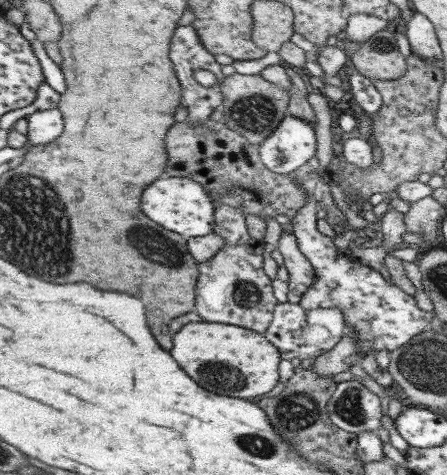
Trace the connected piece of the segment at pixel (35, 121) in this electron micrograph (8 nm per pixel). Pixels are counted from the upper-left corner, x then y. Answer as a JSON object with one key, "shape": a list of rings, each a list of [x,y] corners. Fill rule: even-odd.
{"shape":[[[58,108],[39,110],[26,118],[28,122],[27,139],[34,146],[50,144],[63,132],[63,112]]]}

